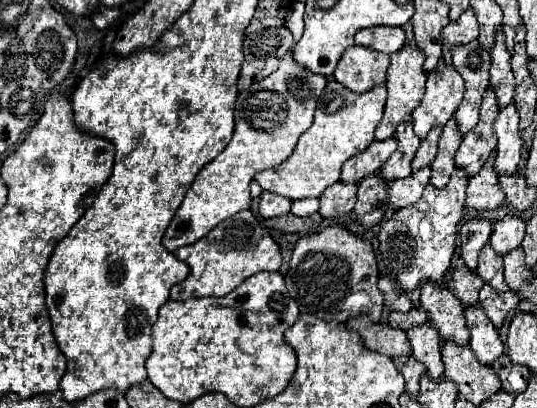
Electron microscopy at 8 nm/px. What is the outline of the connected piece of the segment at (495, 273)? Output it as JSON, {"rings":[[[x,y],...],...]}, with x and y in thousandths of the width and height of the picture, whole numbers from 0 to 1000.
{"rings":[[[903,603],[892,623],[892,652],[888,672],[899,681],[903,696],[922,706],[926,716],[944,716],[948,701],[937,686],[937,632],[914,613],[914,603]]]}

